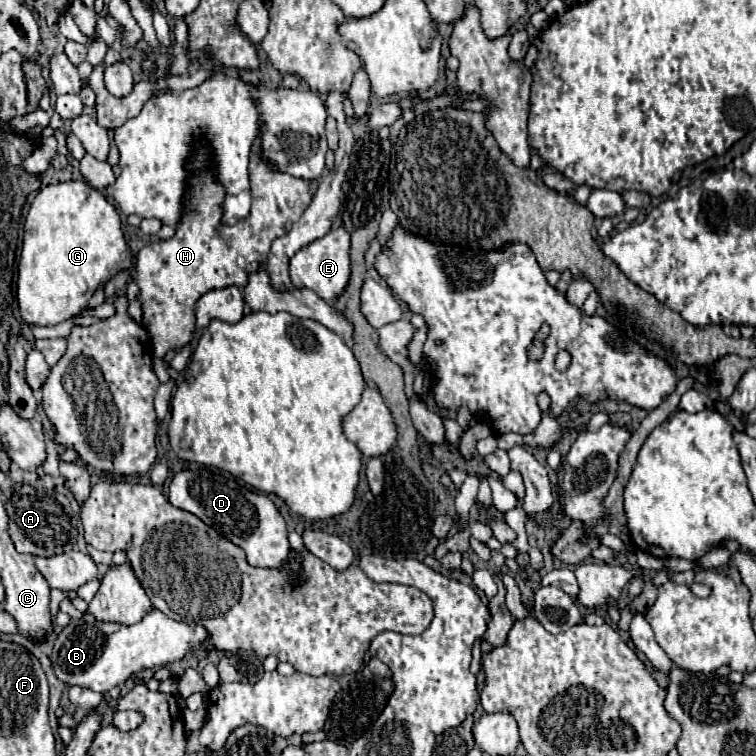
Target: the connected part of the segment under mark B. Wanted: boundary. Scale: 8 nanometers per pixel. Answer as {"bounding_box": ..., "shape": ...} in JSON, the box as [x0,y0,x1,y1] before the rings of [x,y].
{"bounding_box":[51,609,207,693],"shape":[[[157,609],[147,613],[141,623],[131,627],[119,623],[103,623],[85,613],[79,621],[71,621],[57,635],[51,663],[55,675],[65,685],[79,685],[99,693],[109,693],[115,685],[123,685],[141,669],[153,669],[181,661],[185,653],[195,649],[205,637],[207,631],[203,627],[173,621]]]}

